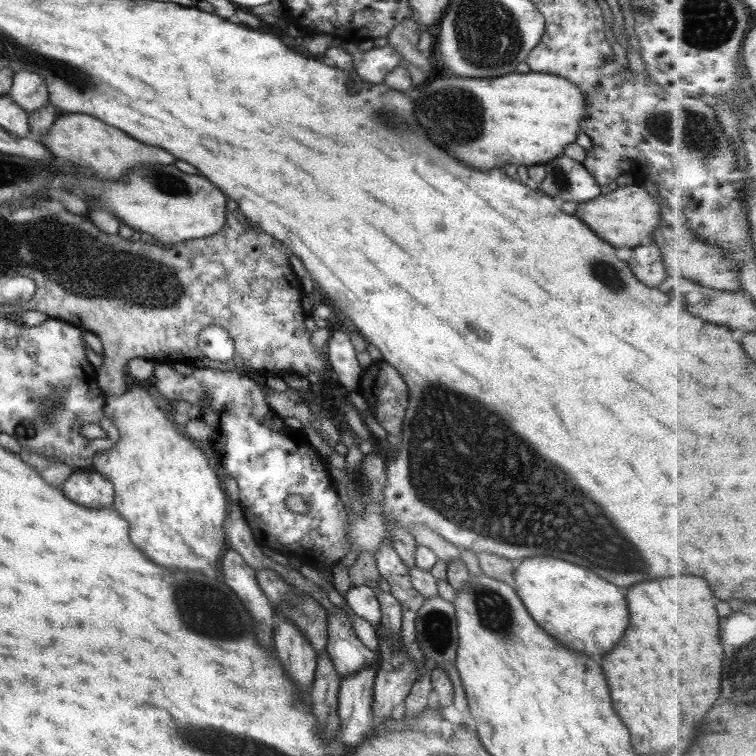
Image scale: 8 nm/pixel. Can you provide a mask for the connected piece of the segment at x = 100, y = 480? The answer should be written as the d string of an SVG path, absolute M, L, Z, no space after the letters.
M93 469L74 470L62 484L61 492L68 499L86 508L113 507L115 491L108 478Z

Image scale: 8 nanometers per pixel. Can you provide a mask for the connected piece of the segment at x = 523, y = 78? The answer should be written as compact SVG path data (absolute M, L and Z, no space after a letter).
M528 72L528 74L508 74L508 76L498 76L490 78L490 80L474 80L474 78L432 78L432 82L428 79L424 84L417 87L420 96L414 100L414 108L416 108L416 120L426 128L428 136L440 146L444 148L450 156L456 156L456 160L460 160L462 164L468 164L468 168L480 168L480 172L492 170L492 168L504 168L506 164L514 164L514 166L538 166L538 164L546 164L550 160L564 154L564 148L570 143L576 142L576 137L580 133L580 121L586 117L586 96L580 92L580 88L576 84L572 84L570 80L566 80L562 76L556 76L548 73Z

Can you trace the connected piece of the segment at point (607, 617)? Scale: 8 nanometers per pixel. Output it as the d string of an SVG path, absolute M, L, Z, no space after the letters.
M534 556L522 560L514 570L516 592L530 616L560 644L584 656L608 654L628 628L628 606L620 588L598 578L594 572L556 560Z

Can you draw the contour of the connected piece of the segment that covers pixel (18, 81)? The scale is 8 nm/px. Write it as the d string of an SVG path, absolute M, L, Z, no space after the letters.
M26 68L14 74L8 95L29 114L44 108L49 102L45 78Z

